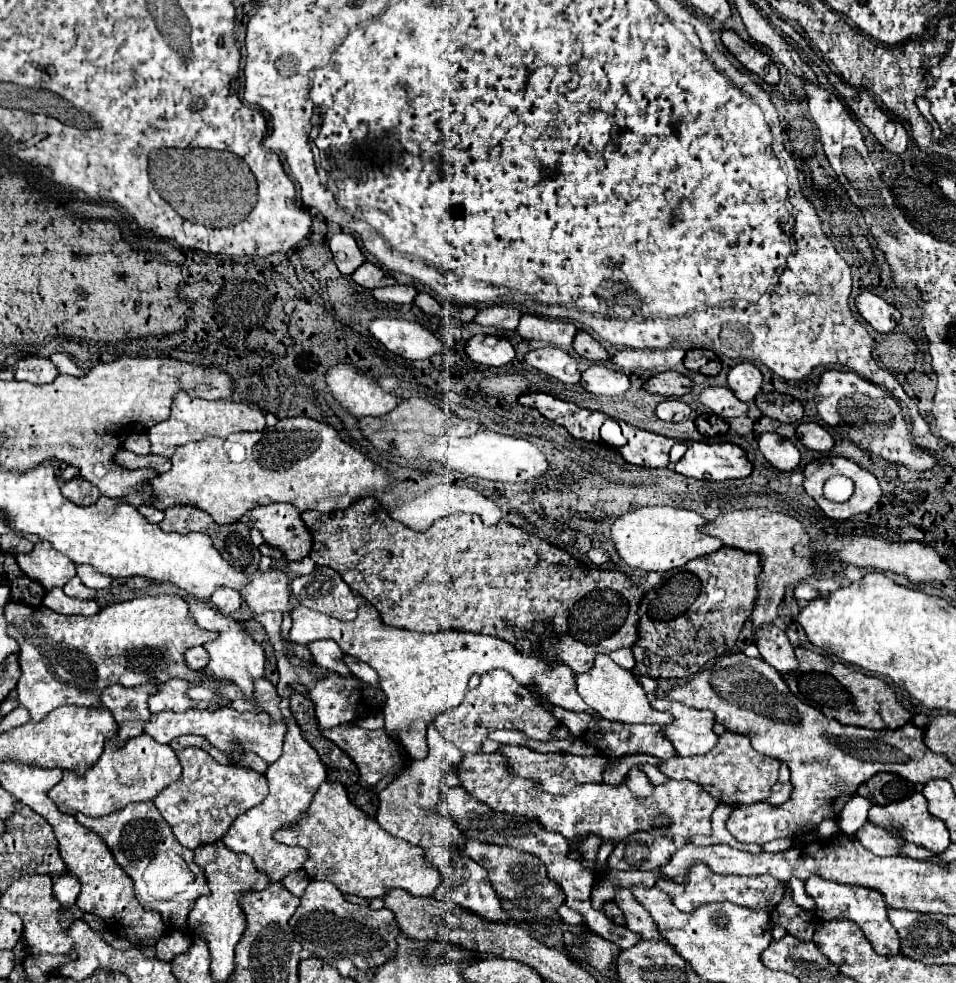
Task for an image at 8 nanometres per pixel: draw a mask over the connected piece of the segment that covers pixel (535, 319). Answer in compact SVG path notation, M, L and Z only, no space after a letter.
M525 314L525 316L521 316L517 334L525 340L537 340L537 342L545 342L545 344L567 350L573 342L573 336L577 334L577 326L573 322L545 320L539 316Z

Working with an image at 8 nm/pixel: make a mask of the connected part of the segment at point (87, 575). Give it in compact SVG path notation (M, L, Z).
M79 564L79 566L77 566L77 576L81 576L81 580L83 580L85 586L95 588L95 590L107 588L107 586L113 582L113 576L105 576L105 574L101 574L101 572L97 572L95 568L85 566L85 564Z

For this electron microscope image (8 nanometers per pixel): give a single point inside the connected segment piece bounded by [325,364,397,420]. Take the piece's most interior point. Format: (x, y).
(360, 396)

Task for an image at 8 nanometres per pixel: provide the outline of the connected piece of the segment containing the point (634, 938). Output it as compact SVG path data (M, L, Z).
M463 786L453 788L451 792L447 792L433 808L429 808L431 812L437 812L441 816L451 818L457 828L461 830L463 840L473 838L473 840L487 840L485 844L497 844L497 846L511 846L517 848L521 852L533 854L537 856L545 866L547 866L547 876L549 880L557 882L557 886L561 888L561 892L565 894L565 904L577 912L583 914L587 926L599 934L601 938L617 944L621 950L631 948L633 944L637 944L641 940L639 934L627 930L625 926L617 926L613 920L609 920L603 912L593 910L591 906L591 888L593 888L593 874L583 870L583 866L577 860L569 860L569 848L567 848L567 840L565 836L557 834L557 832L549 832L545 828L541 828L541 824L537 824L535 820L529 820L527 816L509 816L509 814L501 814L501 812L493 812L493 808L489 808L487 804L481 804L477 798L469 796L469 792L465 792Z

